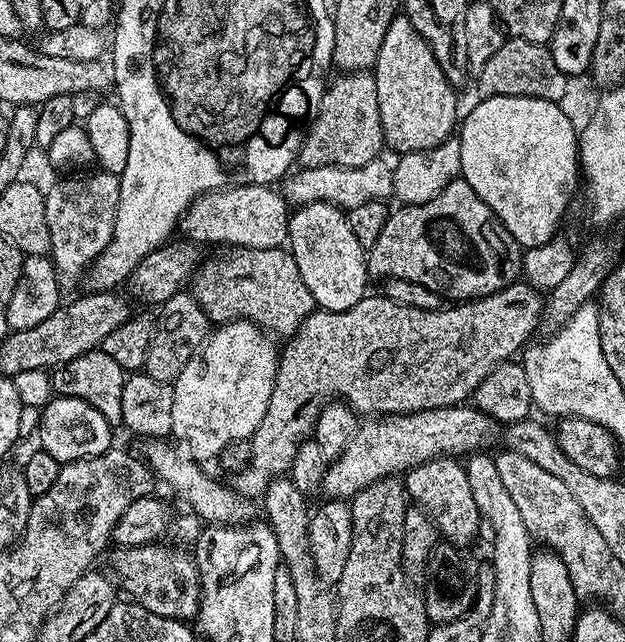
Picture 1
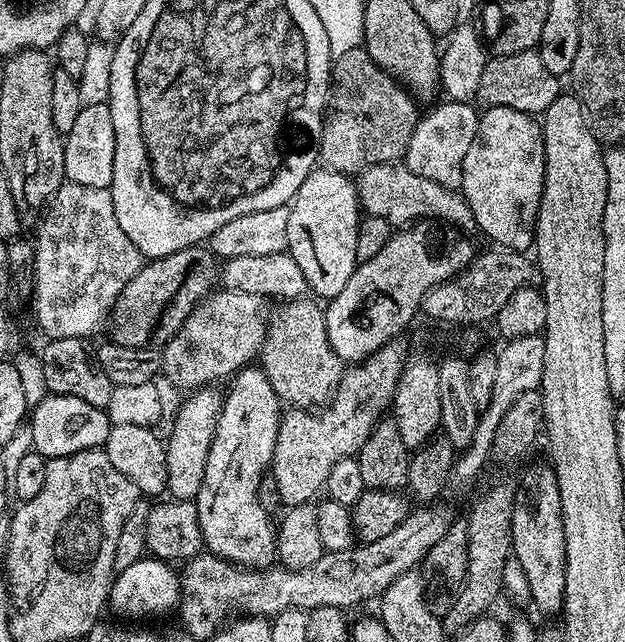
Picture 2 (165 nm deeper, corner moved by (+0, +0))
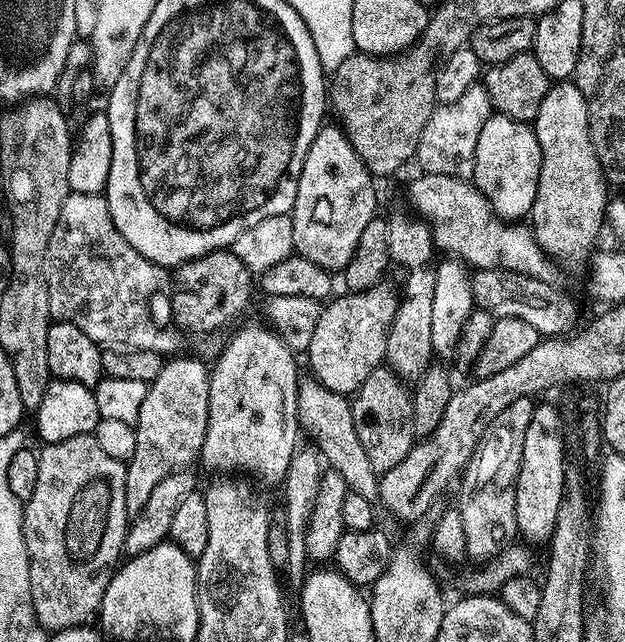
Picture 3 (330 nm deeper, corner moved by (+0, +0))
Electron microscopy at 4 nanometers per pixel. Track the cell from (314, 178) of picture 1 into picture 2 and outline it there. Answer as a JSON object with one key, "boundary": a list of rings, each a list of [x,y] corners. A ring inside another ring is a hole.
{"boundary":[[[403,162],[375,164],[365,168],[355,177],[354,183],[361,209],[369,216],[386,218],[390,225],[411,226],[417,222],[443,222],[457,230],[473,227],[472,211],[459,191],[438,186],[438,182],[430,182],[430,178],[421,178]]]}

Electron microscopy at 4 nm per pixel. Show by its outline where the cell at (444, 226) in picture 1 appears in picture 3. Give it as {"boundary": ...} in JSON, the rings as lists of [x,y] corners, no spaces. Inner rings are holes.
{"boundary":[[[384,287],[344,294],[341,300],[333,299],[321,311],[306,359],[312,367],[311,375],[322,386],[326,386],[326,390],[354,394],[362,382],[370,378],[372,371],[385,363],[386,338],[394,322],[398,296],[395,291],[392,293]]]}

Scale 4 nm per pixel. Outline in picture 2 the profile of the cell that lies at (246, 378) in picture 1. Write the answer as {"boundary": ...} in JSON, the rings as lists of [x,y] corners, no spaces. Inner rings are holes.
{"boundary":[[[205,386],[195,389],[192,396],[176,412],[172,420],[172,433],[166,436],[164,457],[168,467],[166,492],[173,501],[195,500],[202,486],[202,474],[206,470],[206,458],[216,433],[216,423],[220,417],[222,403],[221,389],[216,386]]]}

